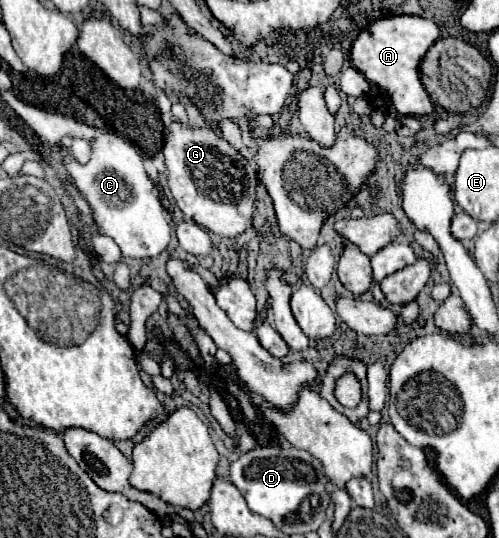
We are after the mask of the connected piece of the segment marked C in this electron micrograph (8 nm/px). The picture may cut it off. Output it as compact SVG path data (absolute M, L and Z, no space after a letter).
M102 132L90 142L90 162L80 164L74 154L62 154L62 164L78 192L92 208L92 216L100 234L114 238L122 256L156 258L170 242L170 214L160 202L160 194L144 170L142 152L126 138Z

